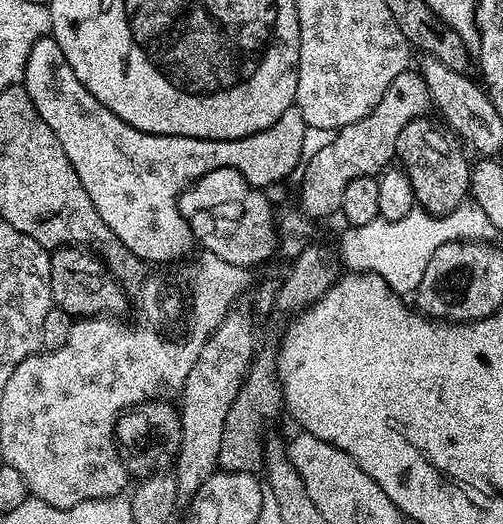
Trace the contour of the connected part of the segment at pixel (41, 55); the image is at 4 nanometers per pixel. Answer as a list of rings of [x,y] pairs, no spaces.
[[[48,36],[37,40],[29,52],[27,71],[23,73],[25,89],[31,99],[31,104],[37,108],[41,120],[45,120],[48,130],[61,144],[65,156],[73,164],[77,176],[81,176],[81,184],[85,184],[85,192],[89,192],[89,200],[101,212],[101,220],[117,232],[121,244],[129,248],[139,258],[144,258],[148,264],[155,262],[175,262],[183,258],[193,247],[193,239],[189,224],[178,216],[172,218],[139,218],[139,209],[146,202],[174,203],[179,195],[201,176],[213,172],[217,168],[233,168],[241,172],[241,176],[252,186],[259,188],[264,184],[279,184],[286,174],[291,174],[300,165],[303,154],[303,141],[309,135],[309,128],[301,116],[298,106],[290,106],[280,118],[268,128],[253,136],[245,136],[237,140],[201,140],[185,136],[169,136],[168,134],[146,134],[121,120],[101,100],[97,100],[77,80],[73,68],[65,60],[61,48],[54,38]]]

